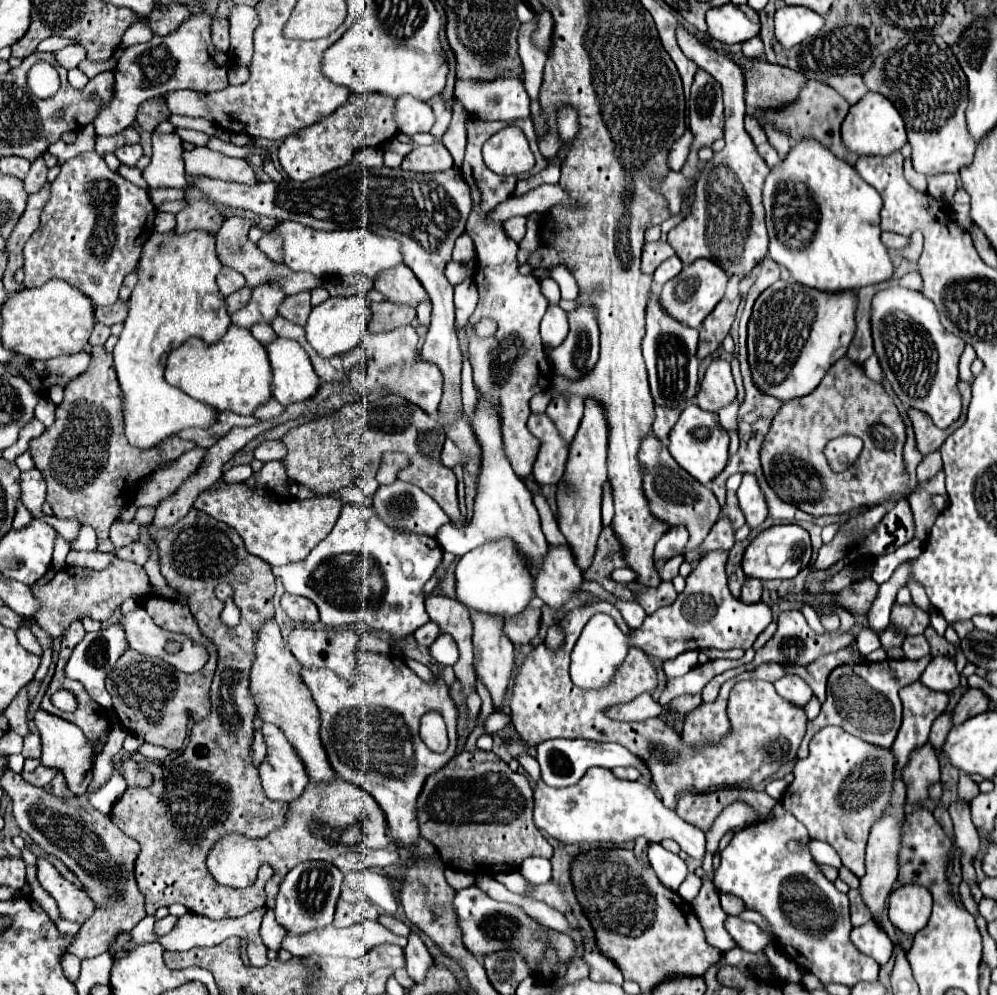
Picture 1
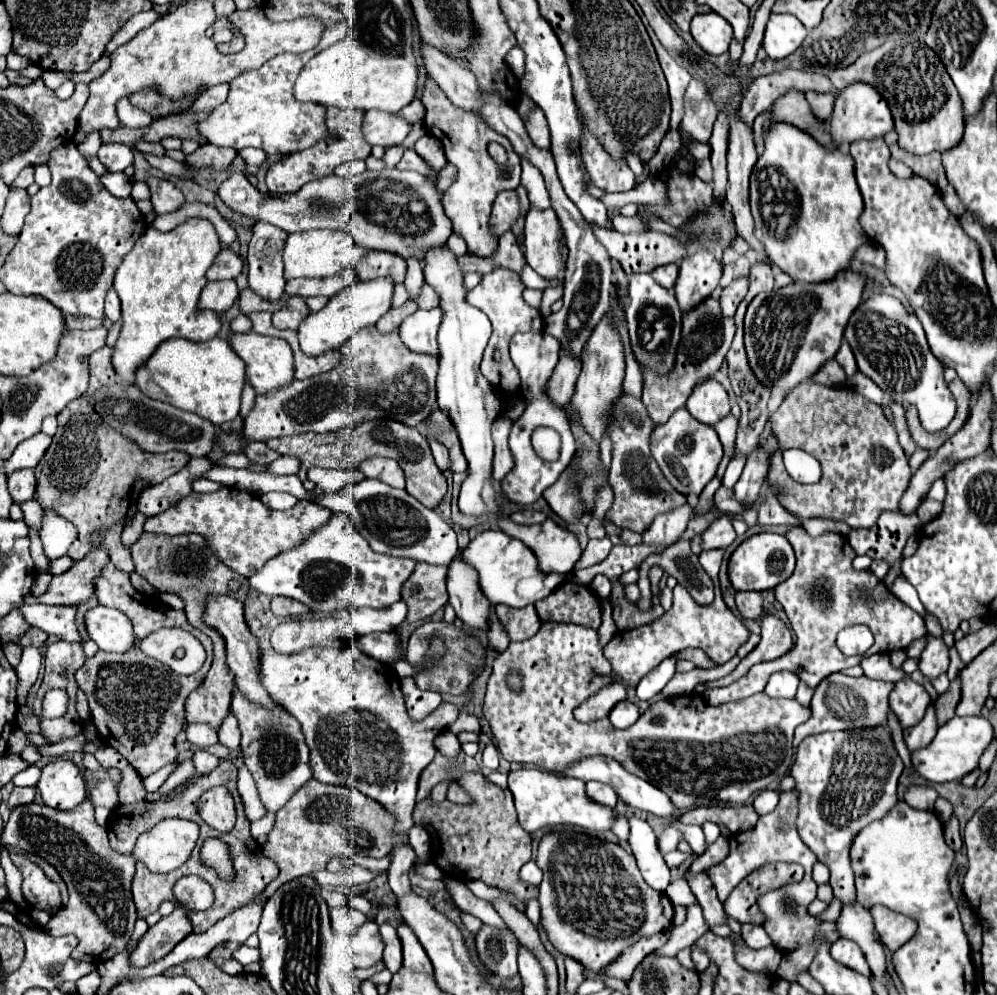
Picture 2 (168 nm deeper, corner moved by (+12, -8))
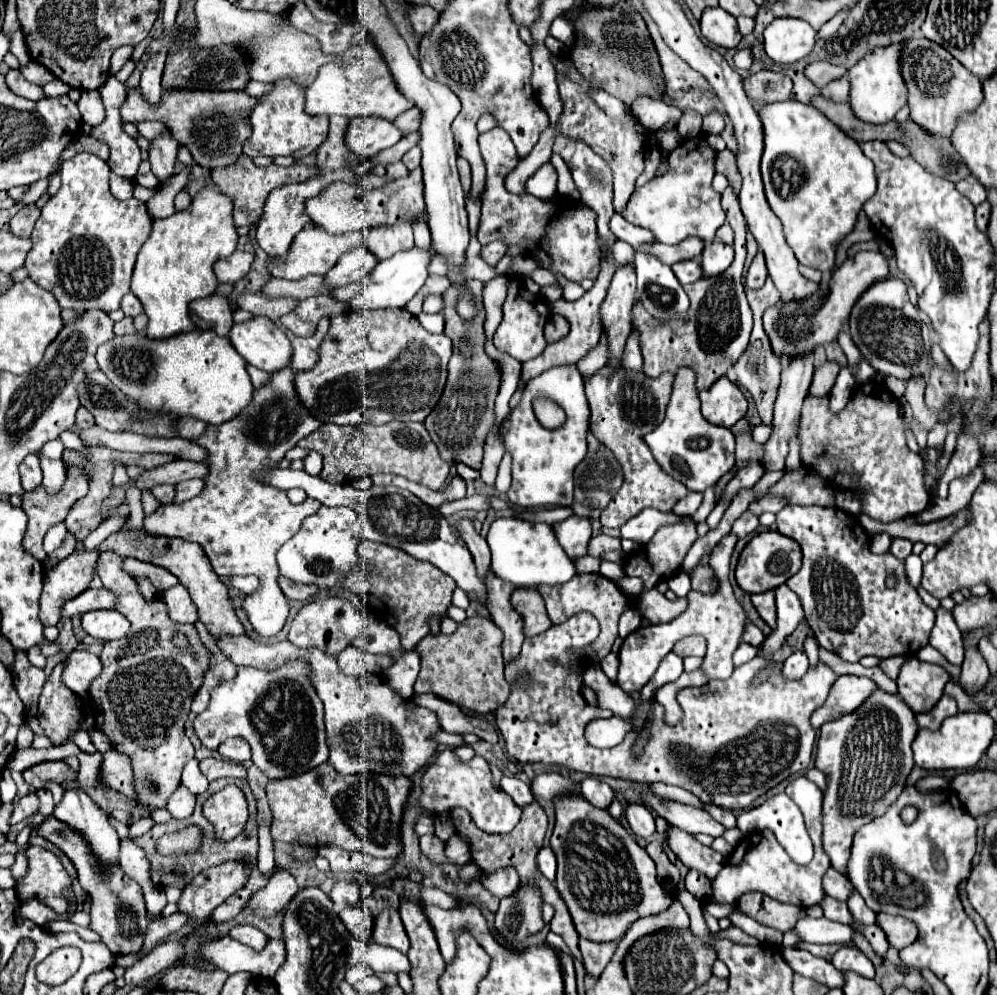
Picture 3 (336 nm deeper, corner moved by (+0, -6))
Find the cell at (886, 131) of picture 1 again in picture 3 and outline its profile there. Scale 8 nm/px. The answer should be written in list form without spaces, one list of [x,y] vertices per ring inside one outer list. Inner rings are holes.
[[[900,44],[876,48],[868,52],[856,66],[848,70],[850,108],[858,120],[866,124],[886,124],[906,104],[906,86],[900,74]]]

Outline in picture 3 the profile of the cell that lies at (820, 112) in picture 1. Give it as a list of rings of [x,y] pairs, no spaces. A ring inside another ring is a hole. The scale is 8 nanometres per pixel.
[[[844,76],[844,78],[828,82],[824,88],[820,88],[820,94],[836,104],[844,104],[848,102],[848,90],[850,90],[850,84],[848,84],[848,78]]]

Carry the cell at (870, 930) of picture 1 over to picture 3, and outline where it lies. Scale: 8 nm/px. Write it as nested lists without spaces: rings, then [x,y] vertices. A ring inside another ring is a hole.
[[[842,946],[832,956],[832,964],[838,970],[854,970],[854,972],[866,976],[866,978],[874,978],[874,974],[876,974],[872,962],[858,948],[846,948],[846,946]]]

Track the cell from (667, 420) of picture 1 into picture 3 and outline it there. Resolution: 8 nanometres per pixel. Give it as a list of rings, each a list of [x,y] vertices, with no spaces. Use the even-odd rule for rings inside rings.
[[[728,186],[722,192],[722,208],[726,212],[726,222],[732,226],[734,230],[734,244],[736,244],[736,258],[732,262],[732,266],[722,272],[716,278],[700,278],[694,284],[686,286],[686,294],[690,298],[690,310],[684,318],[676,318],[670,322],[656,322],[638,302],[634,306],[634,326],[640,330],[640,348],[642,348],[642,356],[644,356],[644,374],[650,378],[656,378],[664,372],[672,372],[676,374],[680,368],[692,368],[692,372],[696,372],[696,390],[708,390],[718,378],[722,378],[726,374],[726,370],[730,366],[734,366],[734,362],[744,354],[744,348],[748,346],[748,338],[752,332],[752,310],[748,308],[748,300],[744,294],[744,286],[742,286],[742,270],[744,270],[744,258],[746,258],[746,218],[742,216],[740,204],[738,204],[738,196],[734,192],[732,186]]]

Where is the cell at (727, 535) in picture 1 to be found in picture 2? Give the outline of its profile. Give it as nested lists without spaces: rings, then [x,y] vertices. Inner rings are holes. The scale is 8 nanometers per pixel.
[[[720,518],[712,522],[712,526],[702,534],[702,548],[712,550],[712,548],[728,548],[736,538],[734,526],[730,518]]]

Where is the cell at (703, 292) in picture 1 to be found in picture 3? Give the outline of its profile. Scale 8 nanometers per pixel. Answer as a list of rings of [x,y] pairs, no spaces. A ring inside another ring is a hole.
[[[708,242],[702,252],[702,276],[720,276],[734,260],[734,248],[722,242]]]

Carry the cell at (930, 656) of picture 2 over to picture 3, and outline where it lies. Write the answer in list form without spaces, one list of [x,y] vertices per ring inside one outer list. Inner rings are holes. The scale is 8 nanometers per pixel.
[[[944,608],[936,610],[936,624],[930,634],[930,646],[934,646],[950,664],[962,664],[964,660],[962,634],[952,614],[946,612]]]

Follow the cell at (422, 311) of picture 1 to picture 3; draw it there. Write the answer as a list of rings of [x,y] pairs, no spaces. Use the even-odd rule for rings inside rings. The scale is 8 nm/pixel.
[[[416,222],[414,226],[414,238],[416,238],[416,246],[418,248],[428,248],[430,246],[430,232],[428,232],[428,226],[426,222]]]

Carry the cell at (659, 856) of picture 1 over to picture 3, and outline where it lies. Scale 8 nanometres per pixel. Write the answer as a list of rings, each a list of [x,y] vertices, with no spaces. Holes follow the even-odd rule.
[[[628,804],[626,806],[626,818],[630,822],[630,828],[632,832],[638,836],[638,838],[650,838],[654,832],[656,832],[656,822],[654,822],[654,816],[652,812],[642,806],[642,804]]]

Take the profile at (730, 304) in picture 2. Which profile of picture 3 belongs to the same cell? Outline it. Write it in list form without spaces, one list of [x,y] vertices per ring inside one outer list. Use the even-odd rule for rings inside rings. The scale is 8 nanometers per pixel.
[[[758,252],[758,256],[754,258],[754,262],[750,264],[750,268],[748,268],[748,272],[746,272],[744,288],[746,288],[746,290],[762,288],[766,278],[768,278],[768,272],[766,272],[766,264],[764,264],[764,256],[762,256],[762,252]]]

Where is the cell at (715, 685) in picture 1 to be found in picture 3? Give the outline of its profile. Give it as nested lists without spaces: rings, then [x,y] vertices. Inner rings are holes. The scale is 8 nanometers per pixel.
[[[782,584],[780,588],[776,588],[776,608],[778,608],[776,628],[772,630],[772,634],[764,640],[764,644],[760,648],[760,654],[764,658],[770,658],[778,650],[782,650],[782,646],[788,640],[788,636],[796,630],[796,626],[804,618],[804,612],[802,612],[798,596],[792,590],[788,590],[786,584]]]

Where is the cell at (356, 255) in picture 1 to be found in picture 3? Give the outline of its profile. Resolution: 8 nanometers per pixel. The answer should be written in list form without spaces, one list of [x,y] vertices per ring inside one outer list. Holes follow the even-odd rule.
[[[308,226],[308,228],[302,228],[302,230],[296,234],[296,238],[294,238],[294,242],[292,242],[292,248],[290,248],[290,252],[288,252],[288,260],[286,260],[282,266],[276,266],[276,264],[270,260],[270,262],[268,262],[268,270],[270,270],[272,276],[276,276],[276,278],[286,278],[286,280],[300,280],[300,278],[310,276],[310,274],[326,274],[326,272],[336,264],[336,260],[338,260],[344,252],[348,252],[348,250],[360,246],[360,244],[364,244],[362,232],[352,232],[352,234],[334,236],[334,234],[328,234],[328,232],[326,232],[324,228],[320,228],[320,226]]]

